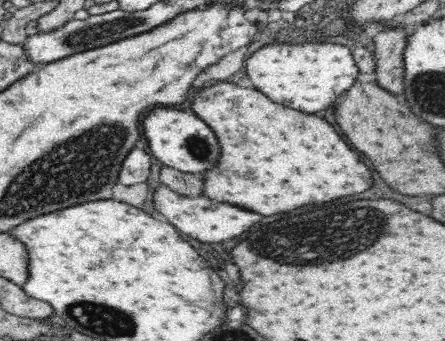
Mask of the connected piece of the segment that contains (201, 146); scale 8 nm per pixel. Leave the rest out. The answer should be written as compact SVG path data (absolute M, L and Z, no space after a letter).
M156 107L152 112L148 112L148 116L145 116L144 120L141 120L141 132L143 132L152 154L163 165L182 172L204 174L208 168L216 166L216 160L220 156L220 148L218 148L218 140L216 140L214 132L194 112Z

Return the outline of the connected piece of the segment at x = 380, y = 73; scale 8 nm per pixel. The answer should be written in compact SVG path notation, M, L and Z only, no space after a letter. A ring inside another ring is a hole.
M404 24L396 28L386 28L372 39L372 51L376 61L378 86L392 94L404 92L403 52L407 43Z

